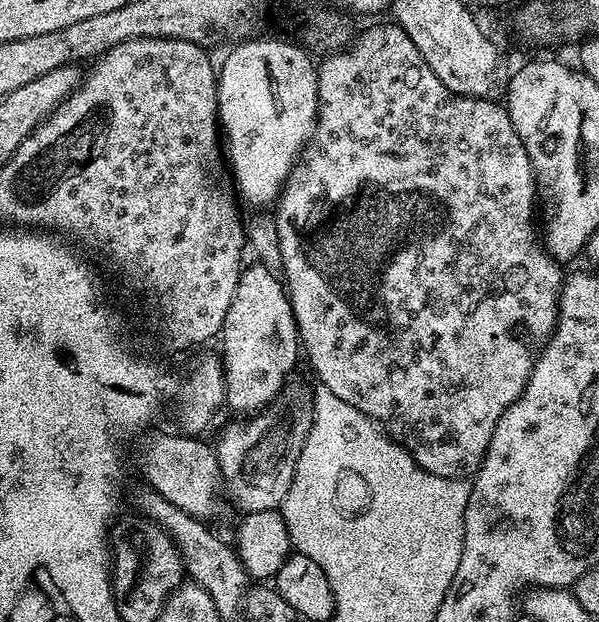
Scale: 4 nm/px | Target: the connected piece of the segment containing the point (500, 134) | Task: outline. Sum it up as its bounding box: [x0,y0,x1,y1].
[273,22,564,476]

